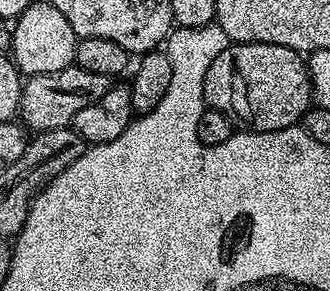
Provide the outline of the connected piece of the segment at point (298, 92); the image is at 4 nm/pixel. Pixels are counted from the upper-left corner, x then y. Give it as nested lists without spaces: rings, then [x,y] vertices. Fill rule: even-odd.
[[[231,42],[208,66],[202,99],[217,112],[225,112],[238,122],[243,120],[243,125],[255,132],[293,128],[312,107],[310,69],[303,53],[288,46]]]

